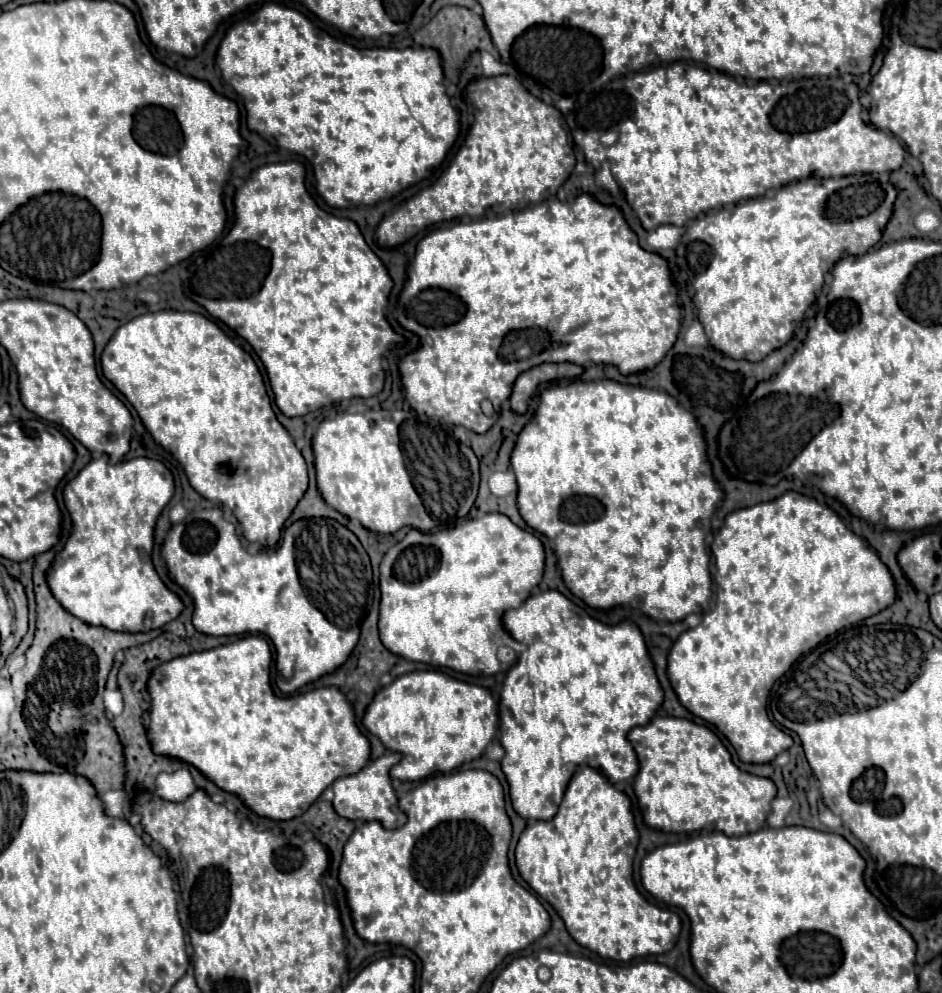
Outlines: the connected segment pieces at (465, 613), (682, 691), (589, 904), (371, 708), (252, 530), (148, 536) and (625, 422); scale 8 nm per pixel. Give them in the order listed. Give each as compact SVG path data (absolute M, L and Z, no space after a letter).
M486 513L482 517L465 519L454 527L434 533L412 529L402 541L388 549L380 565L380 639L384 647L410 661L430 663L434 667L448 667L468 675L494 675L506 671L496 651L506 645L516 653L522 645L504 629L500 619L508 609L520 607L542 581L544 575L544 545L542 541L514 525L502 513Z
M786 491L784 495L780 495L774 501L766 501L766 503L758 503L754 507L732 511L726 517L724 527L714 537L712 553L716 557L716 567L718 567L716 577L714 577L714 581L716 581L716 607L714 607L714 611L704 615L704 619L702 619L702 623L698 627L688 629L686 633L682 633L678 637L678 641L674 643L674 647L672 647L670 655L668 655L668 677L670 677L670 683L672 683L680 703L688 711L692 711L694 715L698 715L704 721L716 725L716 729L720 733L724 733L728 737L728 741L734 745L738 757L744 763L770 763L778 753L782 753L782 751L792 747L792 737L788 733L784 733L782 729L778 729L770 721L768 711L766 711L766 699L768 699L768 693L770 693L774 681L778 677L782 677L794 665L794 661L800 655L804 655L806 651L814 649L828 635L832 635L832 633L836 633L836 631L840 631L840 629L844 629L848 625L854 625L858 621L864 621L866 617L872 617L872 615L884 611L886 607L890 607L894 603L894 599L896 599L896 583L894 583L894 577L892 577L890 569L880 561L878 553L868 547L864 537L860 537L854 531L850 531L846 527L846 523L838 517L838 513L834 513L828 505L822 505L816 499L800 495L796 491Z
M582 767L572 777L558 813L550 821L534 821L520 835L516 847L516 865L528 885L544 897L564 919L570 935L584 947L596 951L600 957L614 961L630 961L636 957L666 953L674 947L682 921L666 909L650 903L634 885L632 863L640 835L634 823L632 801L618 791L600 771Z
M414 671L398 677L392 685L378 691L376 699L366 709L364 725L370 733L380 737L388 749L404 755L402 761L392 767L392 779L420 781L434 773L450 773L486 751L498 731L498 701L486 687L454 679L442 671Z
M170 309L140 315L118 327L104 347L100 361L106 379L134 405L152 437L182 463L190 485L202 497L228 507L242 523L248 541L274 547L280 541L286 519L308 489L308 467L292 435L276 419L262 373L252 355L212 319L200 313Z
M106 455L92 459L64 489L64 503L72 515L72 535L56 555L46 579L54 597L72 615L88 621L90 625L104 625L112 631L140 633L150 629L160 629L168 621L176 619L182 611L180 597L170 591L158 577L152 563L154 547L154 527L174 495L174 475L170 469L156 459L136 457L120 463L110 463Z
M610 379L602 381L576 381L568 385L554 385L542 391L540 407L532 421L518 435L512 453L512 471L518 479L518 509L524 521L544 533L554 541L554 551L562 569L566 587L580 597L586 605L594 609L610 609L616 605L630 605L658 621L680 621L690 613L704 613L712 597L712 575L710 575L710 555L704 543L706 531L704 523L712 519L718 501L722 499L722 489L714 479L712 465L706 455L704 429L700 427L696 415L684 409L672 395L660 389L646 389L634 385L620 385Z

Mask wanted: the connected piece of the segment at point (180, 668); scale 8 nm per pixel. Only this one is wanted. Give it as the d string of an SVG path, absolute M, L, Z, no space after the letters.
M250 635L244 639L238 639L234 643L210 649L210 651L200 651L200 653L190 653L184 657L176 657L160 667L156 667L154 675L150 677L148 683L148 691L152 695L152 705L150 705L150 725L148 735L152 739L154 751L156 753L168 753L170 757L178 757L186 763L192 763L196 769L200 769L210 781L214 781L220 789L236 793L238 797L244 799L244 803L258 815L262 817L270 817L270 819L292 819L302 815L320 795L322 791L332 785L336 779L344 777L344 775L352 775L358 773L368 761L370 761L370 741L368 737L356 727L356 713L352 703L346 699L346 693L338 687L320 687L320 689L312 689L308 693L298 693L298 695L288 695L288 697L278 697L270 685L270 663L272 663L272 653L270 653L270 645L264 637L260 635Z

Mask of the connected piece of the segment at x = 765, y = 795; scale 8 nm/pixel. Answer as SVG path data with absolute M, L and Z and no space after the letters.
M658 715L652 719L652 723L632 729L628 739L640 761L634 791L644 821L650 827L672 833L692 833L710 827L710 831L722 831L726 835L746 835L756 833L766 825L766 819L772 811L772 799L776 797L774 781L736 767L730 751L724 747L720 737L706 725L698 725L688 719Z

